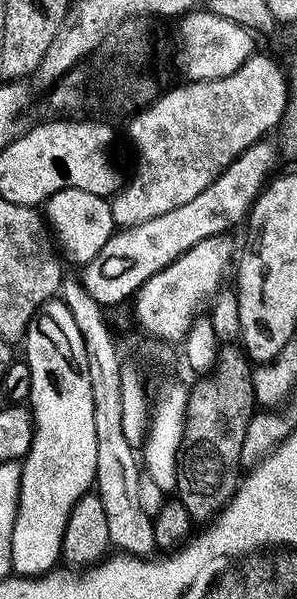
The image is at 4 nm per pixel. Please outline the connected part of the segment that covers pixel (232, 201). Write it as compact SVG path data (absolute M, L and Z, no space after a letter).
M271 140L254 142L201 196L189 200L189 204L181 204L173 208L173 212L165 212L161 216L153 216L153 220L145 220L145 224L137 224L126 228L116 229L108 243L97 252L93 260L86 263L81 268L81 281L86 290L102 308L109 306L119 306L123 301L130 299L138 294L139 289L149 281L157 272L161 272L169 264L173 264L182 254L189 252L201 240L212 238L218 234L226 235L227 230L231 230L246 214L252 213L255 200L263 193L265 183L272 177L271 169L275 166L275 154L277 158L277 146L271 143Z

